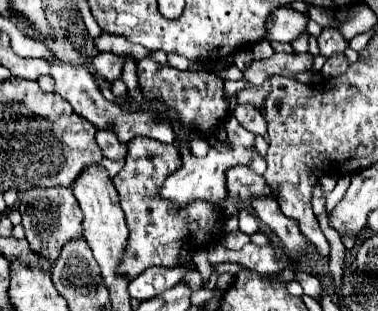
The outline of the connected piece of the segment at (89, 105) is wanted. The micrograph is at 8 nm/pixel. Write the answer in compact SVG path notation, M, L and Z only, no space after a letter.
M58 62L58 64L50 64L50 76L56 80L56 86L54 86L54 94L62 96L78 116L86 118L88 122L92 122L98 130L114 130L118 134L118 140L120 142L128 142L132 140L134 136L152 136L154 140L158 142L164 142L164 144L172 144L174 142L174 130L172 126L166 122L166 118L158 118L156 114L150 114L150 112L142 112L142 114L134 114L134 112L126 112L122 108L118 108L116 104L110 104L100 88L96 86L96 82L92 80L90 72L86 68L74 68L70 64L64 64L64 62Z

